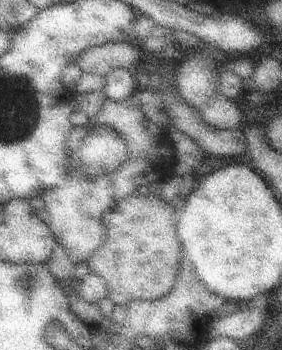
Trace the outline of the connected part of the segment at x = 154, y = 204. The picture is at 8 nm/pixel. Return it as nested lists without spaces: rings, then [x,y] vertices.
[[[129,196],[117,204],[115,210],[103,216],[107,240],[95,250],[87,264],[95,276],[101,276],[109,288],[109,300],[117,306],[131,300],[161,300],[171,294],[179,266],[185,258],[181,240],[177,236],[177,214],[169,202],[159,196]]]

